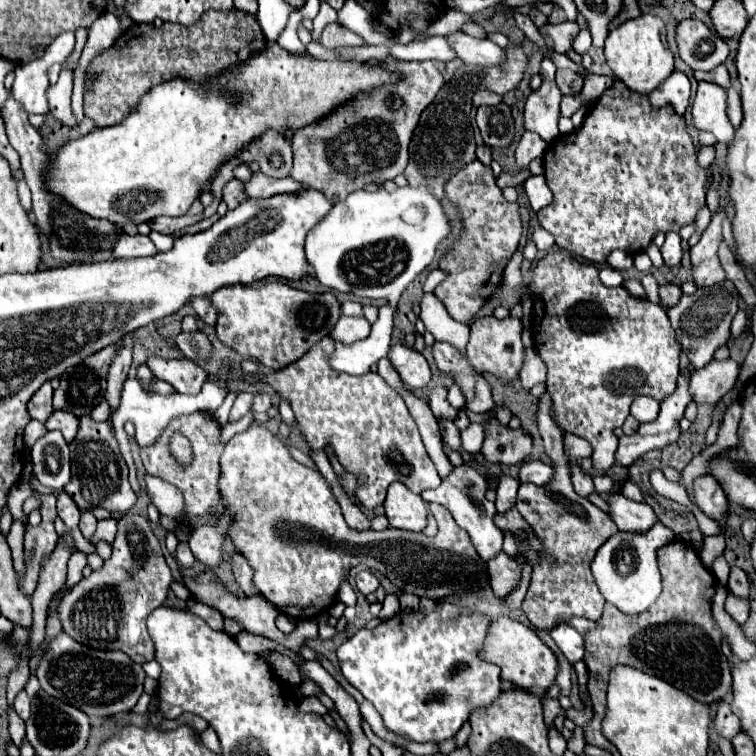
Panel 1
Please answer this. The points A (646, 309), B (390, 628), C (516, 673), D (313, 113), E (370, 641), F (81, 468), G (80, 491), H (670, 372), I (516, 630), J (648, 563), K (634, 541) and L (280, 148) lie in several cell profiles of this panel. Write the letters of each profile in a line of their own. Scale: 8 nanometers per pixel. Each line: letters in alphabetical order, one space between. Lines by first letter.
A H
B E
C I
D
F G
J K
L

